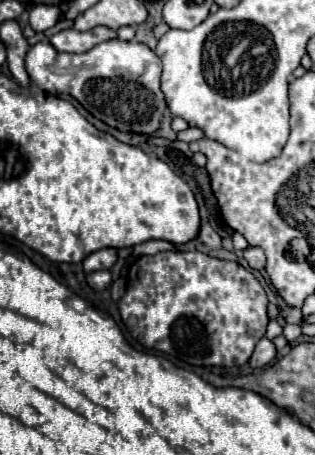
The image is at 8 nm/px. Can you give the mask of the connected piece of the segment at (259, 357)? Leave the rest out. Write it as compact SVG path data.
M262 338L262 340L258 340L258 344L256 344L254 352L252 352L250 366L252 366L252 368L264 368L274 356L276 356L276 348L274 348L272 340Z

